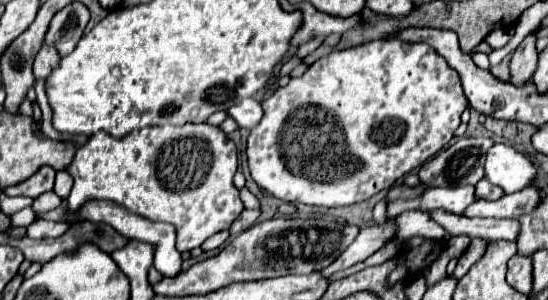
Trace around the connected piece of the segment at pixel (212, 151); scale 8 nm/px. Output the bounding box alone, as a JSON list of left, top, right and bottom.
[68,123,244,253]

